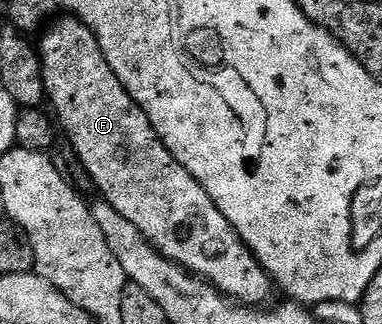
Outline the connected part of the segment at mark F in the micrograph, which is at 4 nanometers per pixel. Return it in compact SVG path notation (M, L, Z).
M72 16L54 17L48 26L49 31L39 41L47 102L57 113L60 133L65 133L82 168L97 185L98 195L123 220L131 220L167 260L211 283L240 305L264 307L275 291L273 279L239 240L227 216L215 208L211 196L203 192L203 184L167 152L163 140L151 128L147 112L131 100L111 72L111 64L107 64L91 28Z

